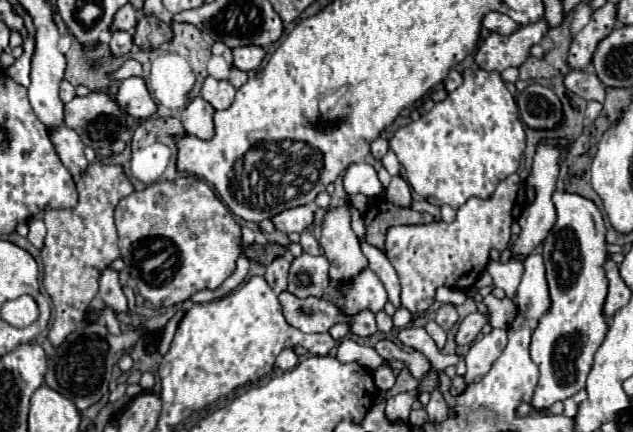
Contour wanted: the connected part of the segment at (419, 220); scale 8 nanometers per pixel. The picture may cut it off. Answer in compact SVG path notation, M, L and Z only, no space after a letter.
M375 200L363 214L367 242L385 252L385 234L391 226L399 224L427 224L433 218L427 212L415 212L411 208L399 208L387 200Z

